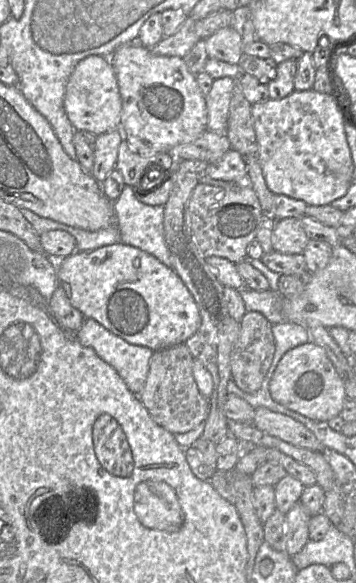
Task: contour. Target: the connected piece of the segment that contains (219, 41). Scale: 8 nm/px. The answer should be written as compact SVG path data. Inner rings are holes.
M225 27L205 40L208 58L240 64L244 54L242 37L233 27Z

